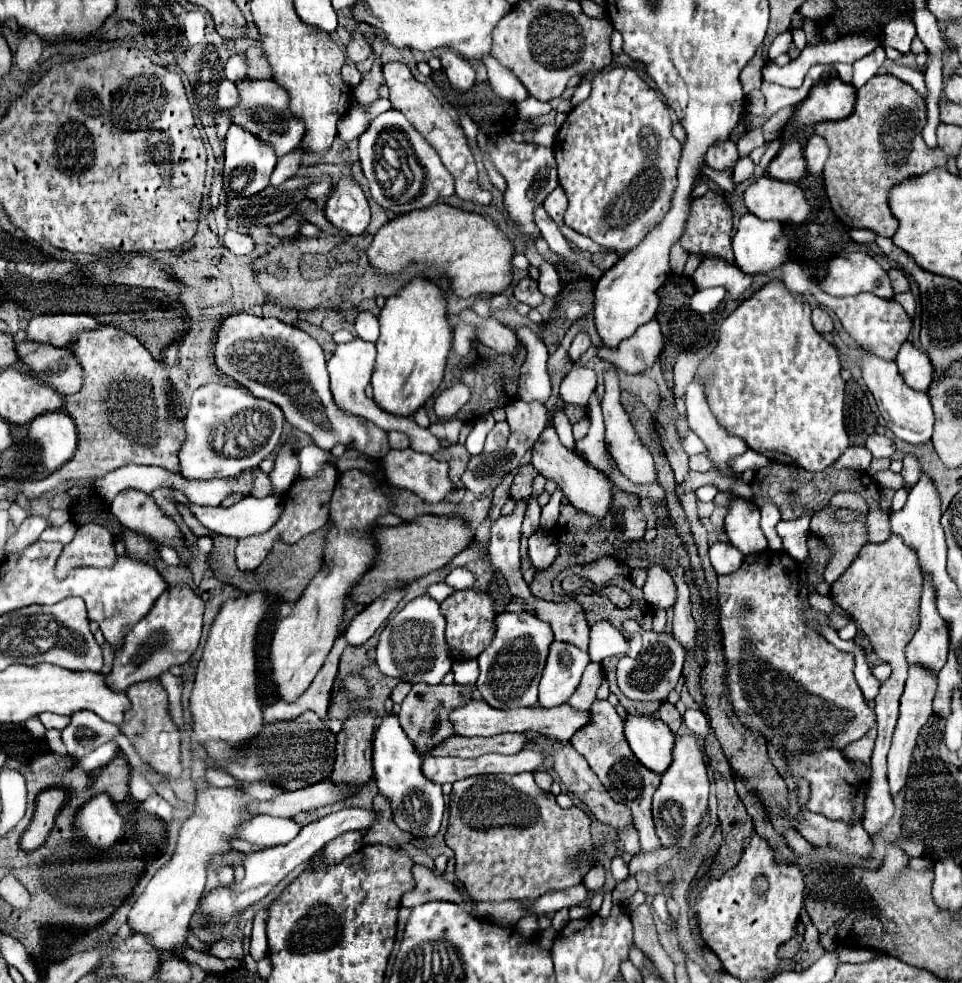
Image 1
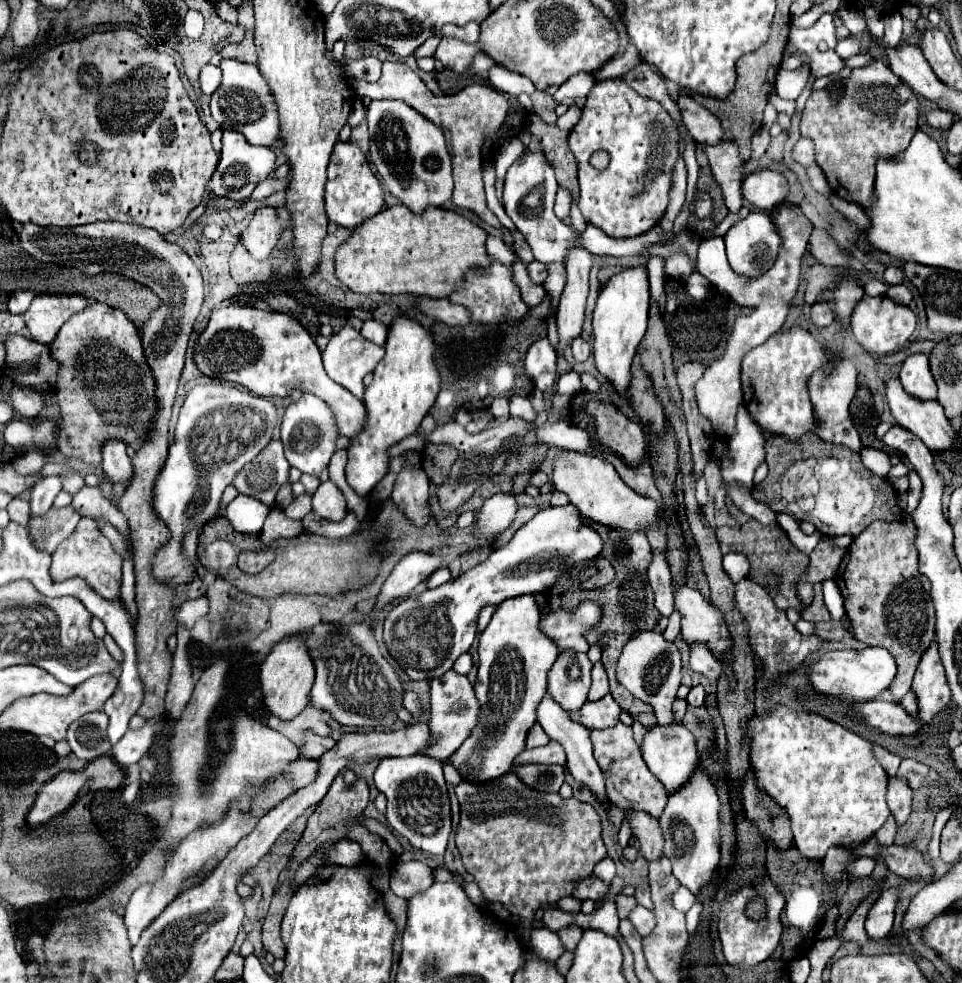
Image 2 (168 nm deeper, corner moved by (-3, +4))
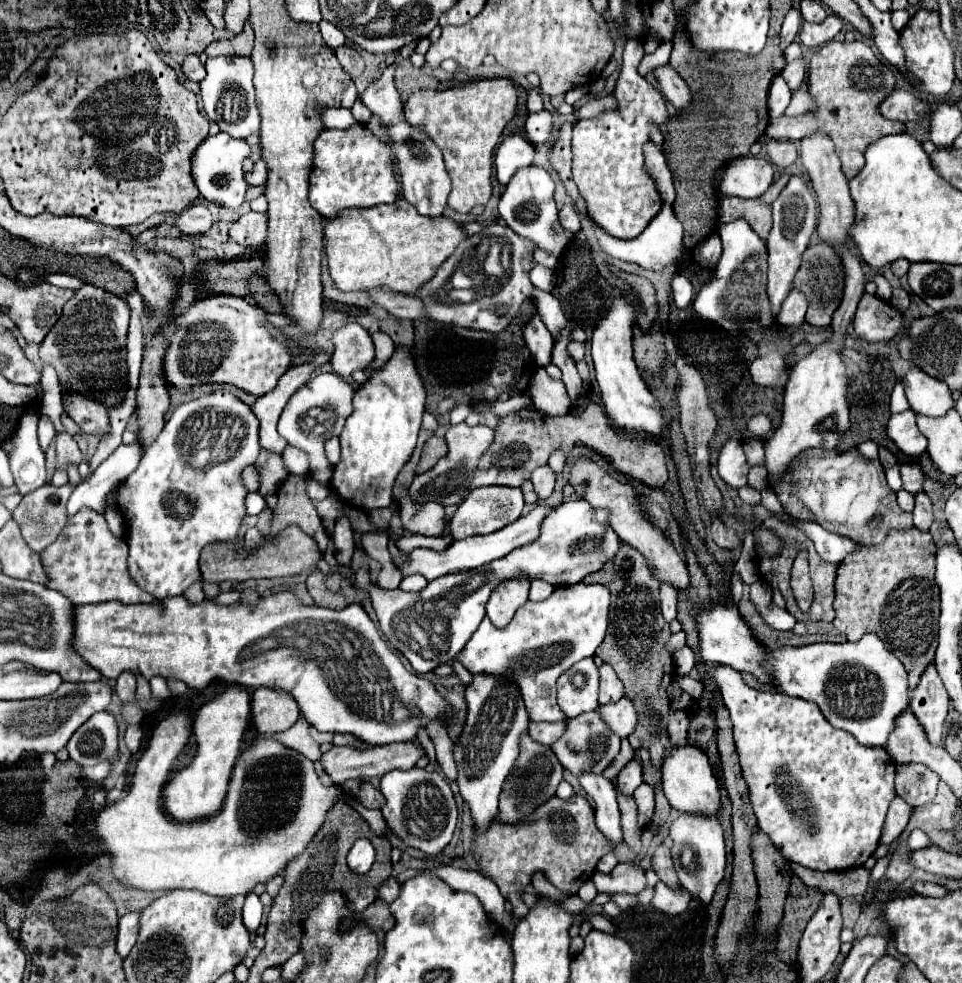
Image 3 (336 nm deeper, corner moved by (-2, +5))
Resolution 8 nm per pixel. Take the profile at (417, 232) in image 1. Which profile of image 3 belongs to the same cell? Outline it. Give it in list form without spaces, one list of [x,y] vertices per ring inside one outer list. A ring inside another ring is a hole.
[[[406,199],[370,209],[344,209],[324,225],[328,269],[340,291],[388,287],[414,295],[466,237],[468,233],[460,223],[448,217],[422,217]]]

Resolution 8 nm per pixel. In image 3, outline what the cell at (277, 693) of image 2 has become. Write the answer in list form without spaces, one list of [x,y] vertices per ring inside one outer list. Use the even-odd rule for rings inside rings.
[[[258,687],[252,695],[252,719],[260,735],[278,733],[292,727],[300,717],[298,703],[284,691]]]

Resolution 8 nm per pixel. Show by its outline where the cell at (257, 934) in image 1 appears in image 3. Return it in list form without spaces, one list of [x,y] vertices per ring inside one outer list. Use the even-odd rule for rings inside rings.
[[[358,839],[348,853],[348,867],[354,873],[368,873],[374,863],[376,851],[368,839]]]

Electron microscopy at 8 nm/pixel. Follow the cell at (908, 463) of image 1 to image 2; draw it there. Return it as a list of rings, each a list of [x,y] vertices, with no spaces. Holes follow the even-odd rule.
[[[915,470],[909,472],[909,480],[911,480],[911,486],[909,486],[909,504],[905,508],[907,516],[911,516],[917,510],[919,500],[921,500],[921,490],[923,490],[923,482],[921,482],[921,478],[919,478],[919,474]]]

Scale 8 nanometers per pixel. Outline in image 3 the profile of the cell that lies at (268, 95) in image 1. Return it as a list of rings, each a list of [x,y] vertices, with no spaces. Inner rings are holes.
[[[214,57],[206,61],[206,79],[200,83],[200,95],[204,101],[204,111],[210,121],[218,123],[218,127],[236,137],[248,139],[250,135],[258,135],[260,131],[260,113],[256,107],[256,95],[252,85],[254,67],[248,57]]]

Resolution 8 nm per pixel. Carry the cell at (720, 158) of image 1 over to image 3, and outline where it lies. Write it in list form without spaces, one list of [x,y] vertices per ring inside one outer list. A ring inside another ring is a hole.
[[[670,65],[658,67],[658,69],[654,71],[654,77],[658,79],[664,97],[666,97],[678,111],[684,111],[684,109],[690,107],[690,89],[686,87],[686,83],[682,81],[682,77],[680,77]]]

